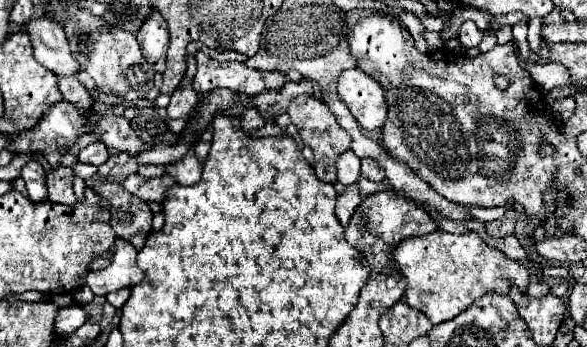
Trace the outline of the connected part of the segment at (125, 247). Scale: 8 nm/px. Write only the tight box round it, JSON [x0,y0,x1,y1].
[87,239,145,295]

